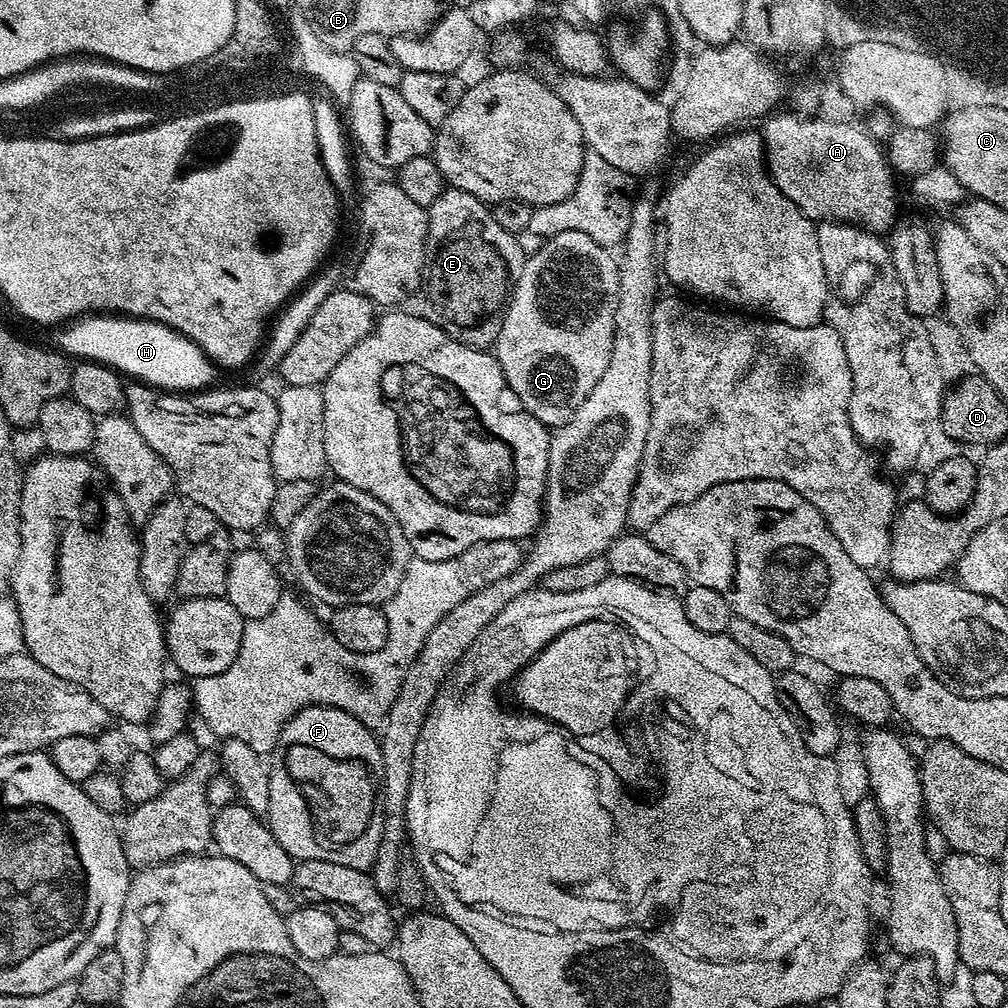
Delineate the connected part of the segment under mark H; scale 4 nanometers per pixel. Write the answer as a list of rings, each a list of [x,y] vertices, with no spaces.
[[[98,314],[95,316],[86,316],[74,323],[71,323],[58,338],[59,349],[69,357],[83,360],[86,362],[99,363],[105,367],[110,367],[119,373],[124,371],[132,375],[133,379],[142,381],[150,386],[160,390],[170,392],[190,392],[193,390],[202,390],[209,387],[216,371],[213,361],[209,359],[203,350],[188,340],[179,332],[166,327],[156,321],[145,321],[133,317],[125,316],[107,316]]]

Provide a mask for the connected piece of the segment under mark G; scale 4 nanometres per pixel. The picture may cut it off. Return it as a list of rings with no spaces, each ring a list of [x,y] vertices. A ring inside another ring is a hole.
[[[564,232],[556,237],[550,238],[536,253],[529,255],[524,261],[524,269],[512,290],[512,298],[508,301],[508,309],[502,322],[502,330],[498,334],[494,345],[496,361],[504,371],[504,383],[517,396],[519,407],[529,412],[534,418],[538,418],[546,426],[559,426],[564,424],[575,414],[578,406],[594,390],[598,378],[606,374],[606,366],[610,366],[610,356],[614,350],[614,316],[618,306],[618,290],[620,289],[620,269],[617,257],[607,247],[596,244],[593,238],[587,237],[585,233]]]

